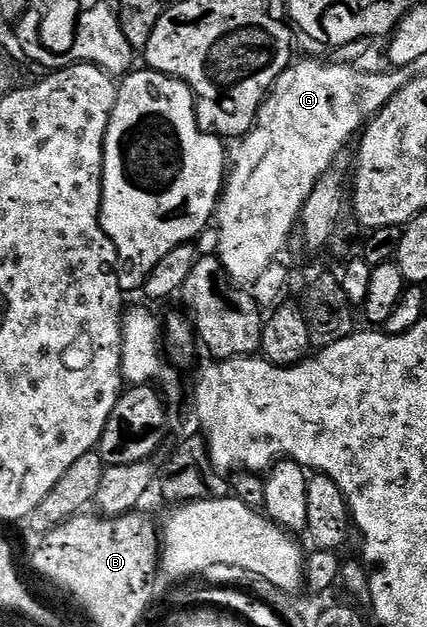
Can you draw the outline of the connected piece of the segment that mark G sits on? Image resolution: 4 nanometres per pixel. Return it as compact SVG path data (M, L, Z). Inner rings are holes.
M303 61L300 65L298 62L279 76L273 92L263 102L255 128L242 138L243 150L240 151L239 158L236 161L234 158L229 180L217 206L217 256L219 262L227 268L228 275L244 287L251 287L279 257L278 253L286 247L291 232L294 229L296 232L300 224L306 201L313 195L319 181L334 166L335 158L347 149L347 140L355 132L358 134L380 109L384 109L409 80L408 74L403 71L366 73L363 67L356 67L354 64L328 61Z

